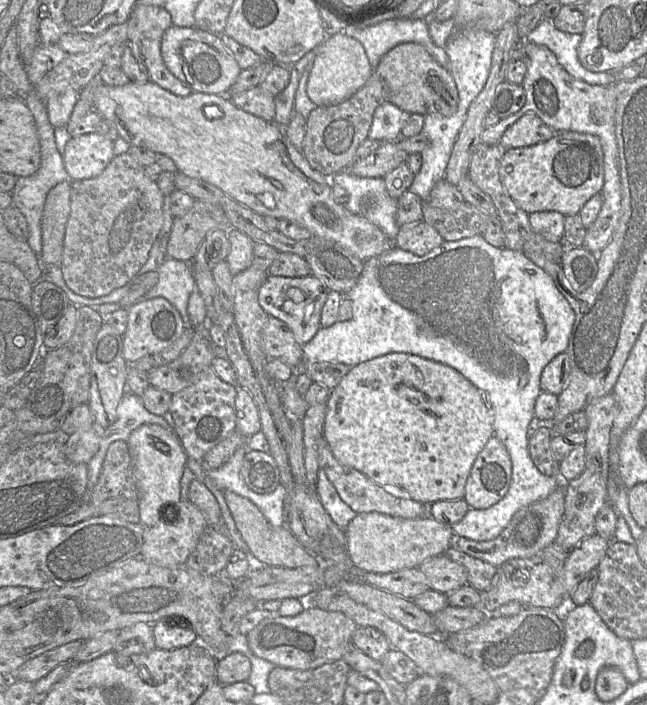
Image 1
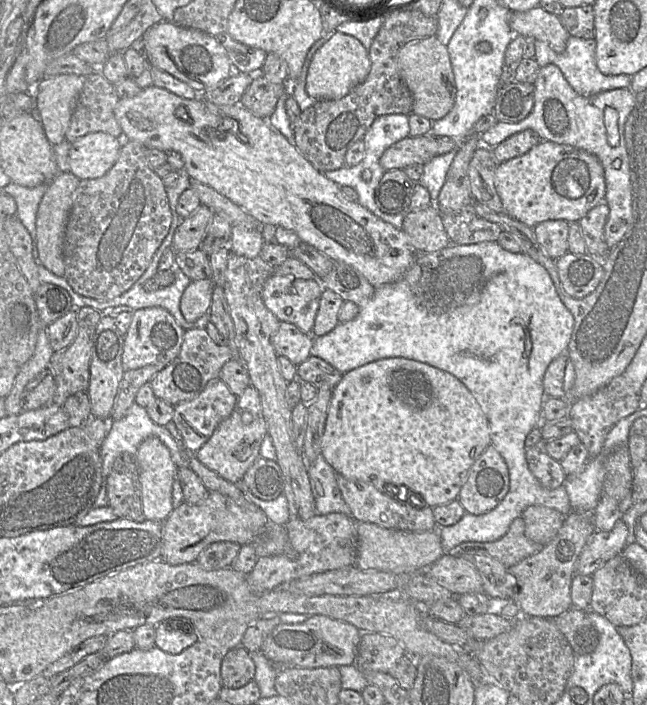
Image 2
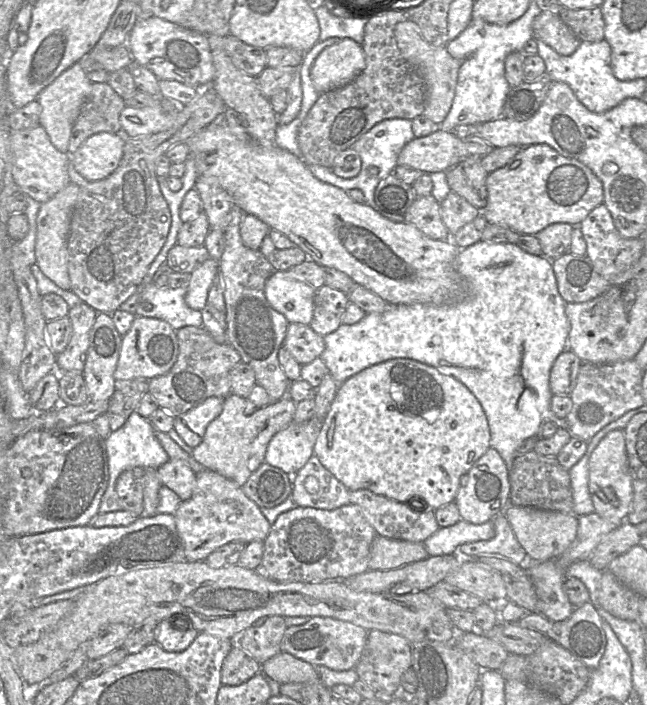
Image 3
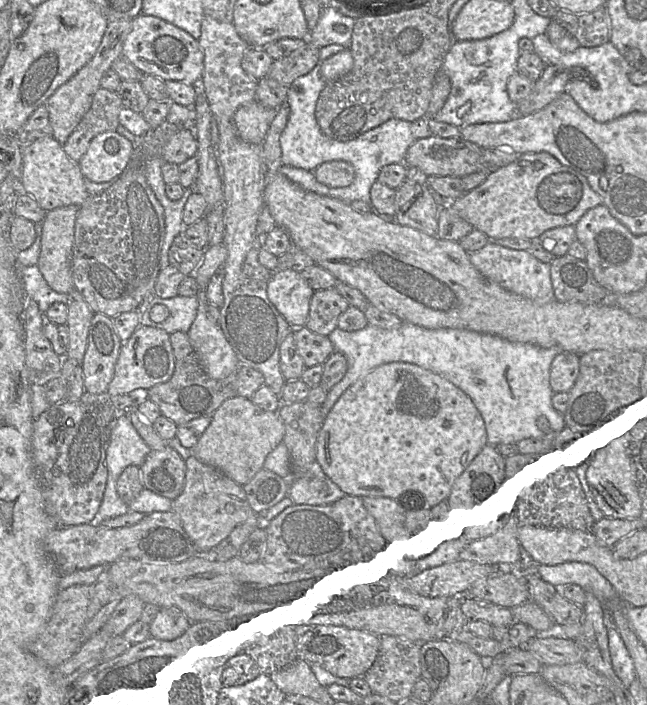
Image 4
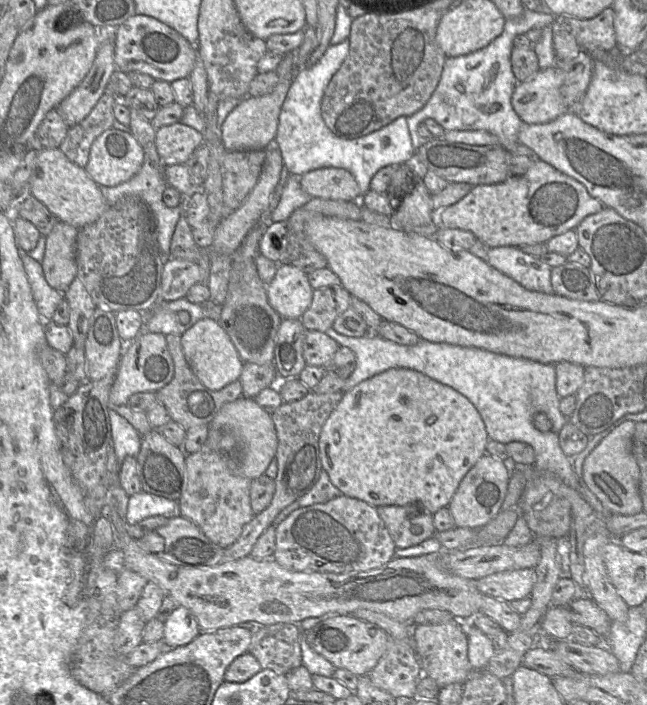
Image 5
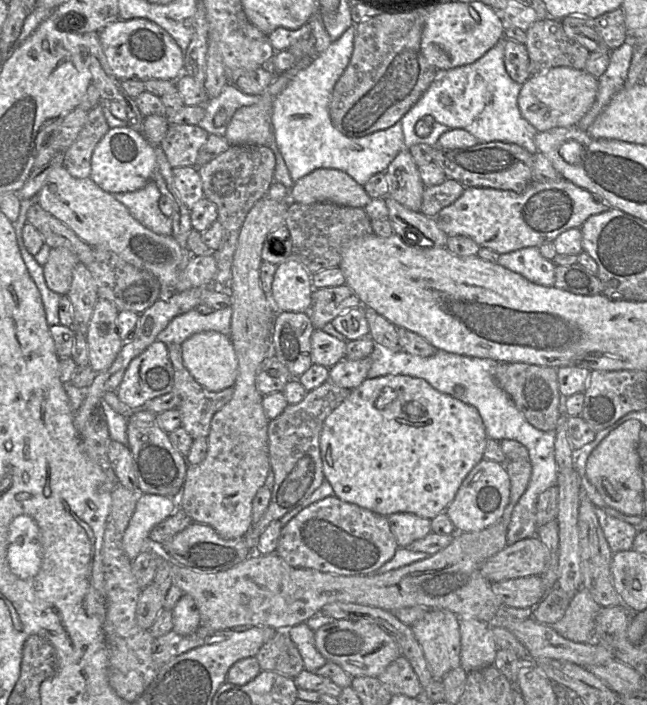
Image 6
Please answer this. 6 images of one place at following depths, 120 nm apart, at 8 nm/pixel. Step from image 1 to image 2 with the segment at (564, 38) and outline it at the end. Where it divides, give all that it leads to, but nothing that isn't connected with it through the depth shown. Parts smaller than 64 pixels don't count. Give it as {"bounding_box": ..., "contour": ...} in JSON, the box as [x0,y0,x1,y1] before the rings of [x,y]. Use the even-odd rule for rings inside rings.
{"bounding_box":[535,36,631,96],"contour":[[[569,36],[566,49],[562,53],[554,52],[545,42],[535,41],[535,57],[540,67],[554,64],[563,73],[571,87],[582,96],[592,96],[597,93],[618,89],[629,88],[631,77],[628,75],[604,75],[596,65],[596,41],[595,39],[583,39]]]}

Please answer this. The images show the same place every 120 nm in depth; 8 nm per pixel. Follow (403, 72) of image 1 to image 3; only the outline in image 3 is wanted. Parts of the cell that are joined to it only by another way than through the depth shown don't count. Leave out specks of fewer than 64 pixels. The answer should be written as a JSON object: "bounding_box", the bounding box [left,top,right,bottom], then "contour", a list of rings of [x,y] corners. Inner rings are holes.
{"bounding_box":[395,23,460,125],"contour":[[[399,23],[395,38],[402,57],[421,76],[426,90],[426,104],[422,115],[434,124],[440,125],[449,113],[455,95],[460,61],[454,59],[444,46],[434,46],[424,41],[414,23]]]}

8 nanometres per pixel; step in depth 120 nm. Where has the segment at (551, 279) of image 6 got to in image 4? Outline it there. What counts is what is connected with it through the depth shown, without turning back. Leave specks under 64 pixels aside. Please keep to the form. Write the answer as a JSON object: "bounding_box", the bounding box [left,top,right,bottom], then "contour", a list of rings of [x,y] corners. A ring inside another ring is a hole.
{"bounding_box":[469,241,555,303],"contour":[[[488,241],[480,250],[469,253],[469,258],[472,265],[484,277],[515,294],[538,303],[555,300],[550,264],[539,261],[526,250],[515,250]]]}

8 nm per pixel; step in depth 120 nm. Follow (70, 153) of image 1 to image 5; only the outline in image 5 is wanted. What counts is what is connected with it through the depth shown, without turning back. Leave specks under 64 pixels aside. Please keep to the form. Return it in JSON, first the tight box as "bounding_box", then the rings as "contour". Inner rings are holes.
{"bounding_box":[84,128,144,187],"contour":[[[111,128],[92,143],[84,169],[100,187],[113,187],[136,175],[144,161],[144,149],[133,134]]]}

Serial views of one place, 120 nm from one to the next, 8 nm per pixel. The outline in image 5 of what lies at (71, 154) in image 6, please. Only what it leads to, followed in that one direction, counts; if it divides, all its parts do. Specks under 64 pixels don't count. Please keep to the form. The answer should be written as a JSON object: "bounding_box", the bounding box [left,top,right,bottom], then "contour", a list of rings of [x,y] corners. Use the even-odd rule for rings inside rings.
{"bounding_box":[59,91,116,168],"contour":[[[106,91],[90,114],[69,128],[59,149],[72,163],[85,168],[94,140],[106,130],[113,128],[116,102],[116,96]]]}

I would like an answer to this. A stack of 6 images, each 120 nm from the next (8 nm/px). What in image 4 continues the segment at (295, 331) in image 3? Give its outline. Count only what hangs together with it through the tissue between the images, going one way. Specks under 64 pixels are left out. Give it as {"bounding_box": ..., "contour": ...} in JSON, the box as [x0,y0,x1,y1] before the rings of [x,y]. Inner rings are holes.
{"bounding_box":[292,326,335,367],"contour":[[[305,326],[292,329],[299,355],[306,367],[323,365],[335,352],[328,336],[316,334]]]}

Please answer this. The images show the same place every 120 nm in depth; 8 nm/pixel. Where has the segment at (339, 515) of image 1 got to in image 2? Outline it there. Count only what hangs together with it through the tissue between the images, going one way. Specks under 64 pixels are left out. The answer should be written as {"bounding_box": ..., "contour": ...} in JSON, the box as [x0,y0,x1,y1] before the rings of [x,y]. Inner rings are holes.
{"bounding_box":[307,455,352,517],"contour":[[[322,455],[307,464],[307,473],[317,514],[341,513],[351,517],[352,512],[337,484],[337,472]]]}

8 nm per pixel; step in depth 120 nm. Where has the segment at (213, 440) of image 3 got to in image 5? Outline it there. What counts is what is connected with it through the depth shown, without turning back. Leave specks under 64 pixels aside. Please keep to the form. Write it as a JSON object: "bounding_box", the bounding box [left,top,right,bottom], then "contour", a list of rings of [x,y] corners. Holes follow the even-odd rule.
{"bounding_box":[208,396,278,480],"contour":[[[241,396],[225,403],[208,425],[214,429],[229,430],[235,434],[241,451],[240,471],[242,475],[254,480],[265,473],[276,455],[278,439],[271,414],[259,406],[255,399]]]}

